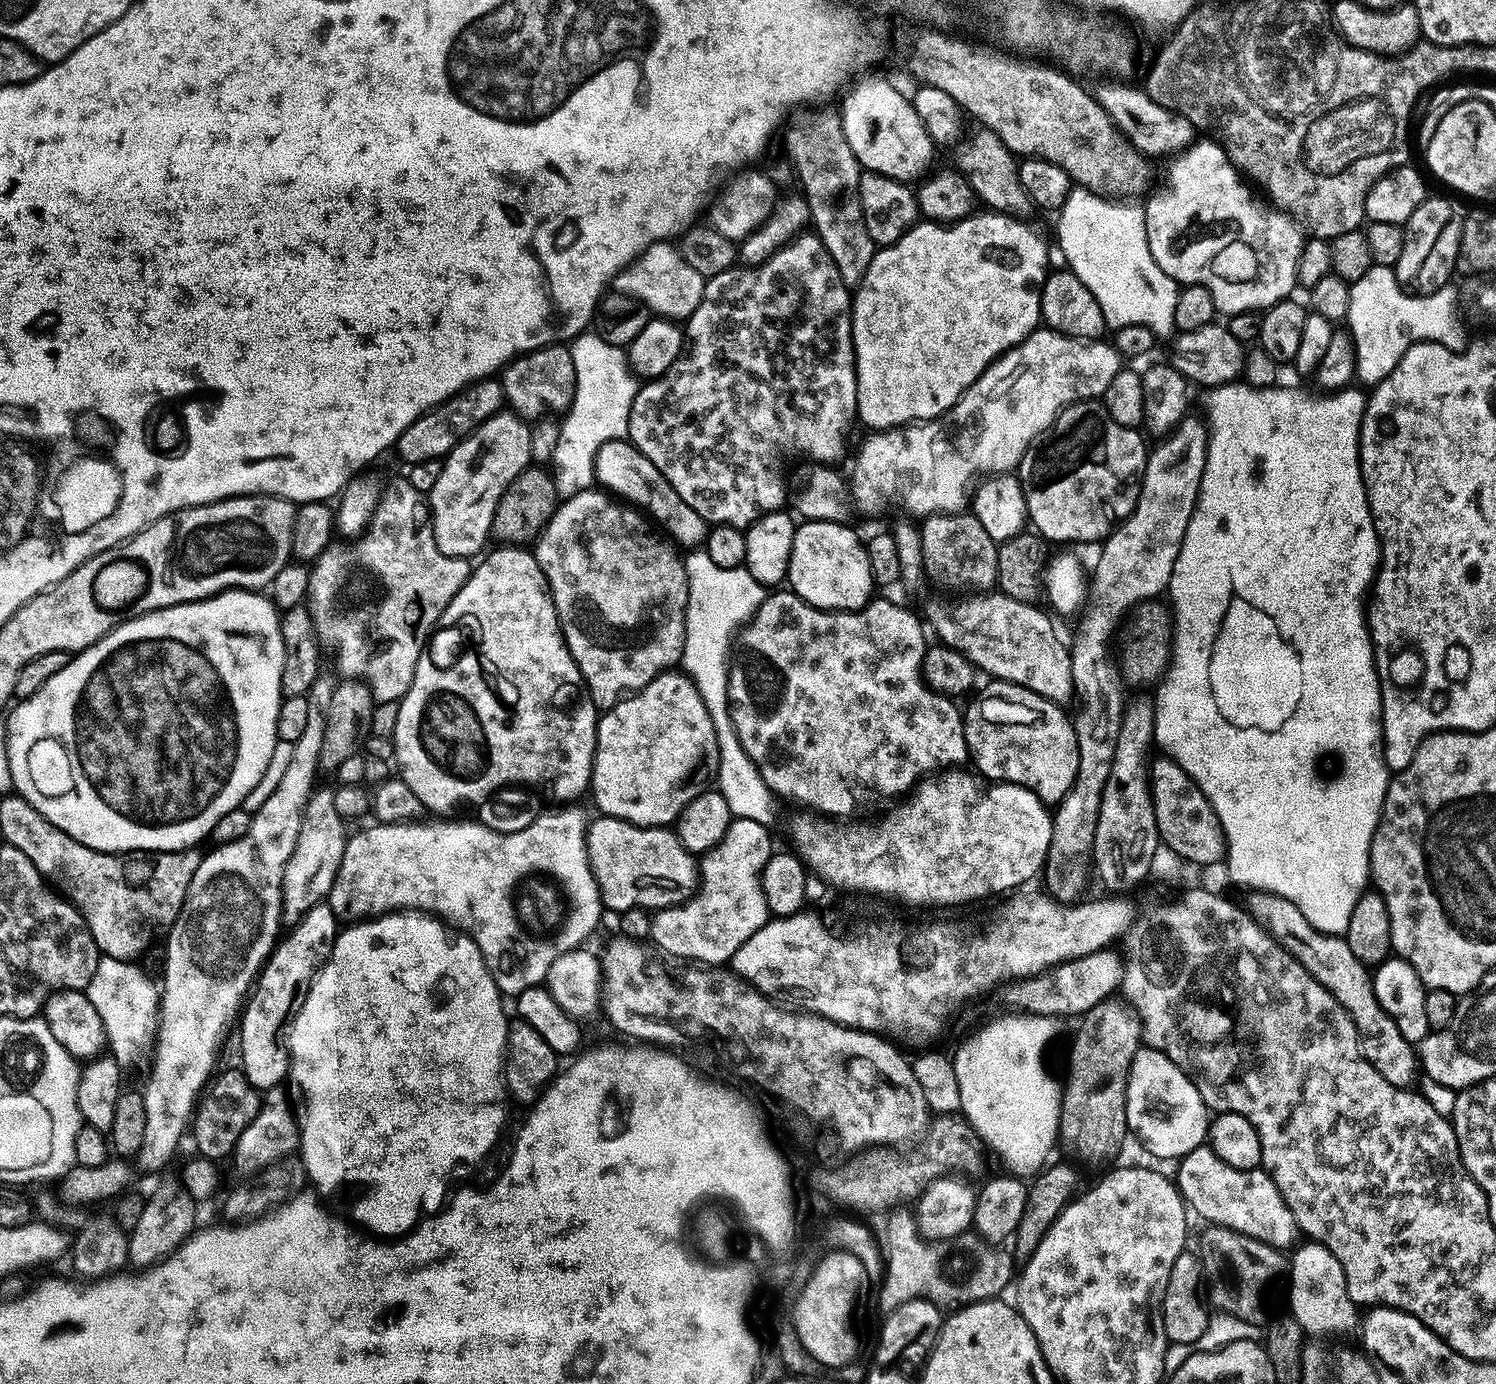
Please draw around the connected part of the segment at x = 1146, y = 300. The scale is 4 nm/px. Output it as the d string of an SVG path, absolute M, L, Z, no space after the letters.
M1073 187L1055 217L1056 240L1068 263L1065 265L1098 298L1109 329L1146 326L1157 338L1171 337L1176 332L1174 302L1178 285L1154 262L1146 238L1144 209L1132 204L1135 203L1117 202L1085 188Z

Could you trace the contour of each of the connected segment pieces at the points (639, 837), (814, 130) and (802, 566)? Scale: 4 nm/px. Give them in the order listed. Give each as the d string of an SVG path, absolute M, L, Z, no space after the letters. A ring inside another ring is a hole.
M597 815L597 820L587 825L584 842L588 851L588 861L600 891L600 902L605 909L619 914L631 908L659 910L673 908L675 904L683 904L698 887L698 860L693 853L687 852L682 842L676 837L671 827L641 828L639 824L631 824L613 816Z
M839 115L816 116L805 124L800 124L788 134L788 156L800 175L802 195L810 206L810 224L815 235L819 236L822 246L834 258L842 282L850 290L855 289L866 274L878 245L870 238L862 214L860 201L861 167L850 142L846 142L844 125Z
M804 520L796 529L786 584L810 606L859 610L873 599L874 581L865 541L846 525L835 520Z

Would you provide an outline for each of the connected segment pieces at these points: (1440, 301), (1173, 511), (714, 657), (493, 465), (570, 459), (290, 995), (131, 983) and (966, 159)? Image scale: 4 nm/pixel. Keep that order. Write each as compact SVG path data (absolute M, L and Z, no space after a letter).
M1373 264L1362 278L1351 281L1346 328L1356 351L1355 379L1367 386L1382 383L1390 370L1398 366L1410 345L1419 344L1421 340L1440 344L1452 354L1464 352L1470 343L1470 335L1464 329L1460 296L1454 288L1439 288L1425 296L1417 296L1401 288L1395 271L1387 264Z
M1192 414L1185 415L1157 444L1160 445L1148 453L1134 510L1099 545L1100 557L1090 568L1090 583L1079 613L1080 625L1076 628L1076 637L1072 642L1070 640L1073 684L1078 700L1080 698L1080 709L1074 712L1078 774L1074 786L1070 786L1052 812L1050 850L1042 869L1043 887L1061 904L1071 905L1081 899L1080 891L1086 880L1084 871L1087 868L1089 871L1092 864L1092 843L1096 837L1102 790L1110 774L1114 746L1126 707L1126 684L1117 665L1108 661L1106 642L1133 608L1159 597L1167 589L1174 570L1174 558L1178 558L1178 550L1182 550L1186 526L1190 526L1190 518L1196 509L1202 474L1208 461L1205 423L1198 418L1195 420Z
M692 550L684 556L684 569L688 579L688 605L684 623L684 653L680 655L680 664L684 675L692 680L702 702L706 704L710 722L714 722L714 738L718 738L718 766L714 784L722 798L726 798L726 806L730 806L735 819L750 818L768 826L772 820L774 794L766 786L750 754L742 750L742 742L738 742L738 734L728 710L728 639L738 624L745 625L759 610L766 588L743 566L714 566L714 562L710 562L710 554L702 550Z
M501 410L486 422L482 422L453 452L444 457L442 474L434 482L434 490L426 499L432 513L432 533L438 542L438 550L447 556L472 558L475 552L485 551L484 543L489 543L494 510L510 482L522 474L524 468L533 463L530 454L531 427L511 410Z
M588 330L571 341L576 389L568 411L559 421L558 446L550 461L557 497L567 498L589 491L596 479L596 455L606 442L623 440L628 434L630 406L636 397L638 380L630 371L625 349L606 342Z
M327 902L316 904L298 921L291 925L288 937L281 939L272 949L272 955L268 957L264 967L260 969L260 975L247 997L242 1008L240 1022L240 1061L239 1067L242 1069L245 1078L258 1090L275 1088L281 1083L280 1079L287 1077L290 1072L290 1061L288 1058L288 1042L286 1039L286 1025L295 1016L296 1011L302 1006L306 994L310 990L312 980L320 971L328 956L332 952L332 944L338 935L338 917L333 914L332 908Z
M103 955L93 978L84 990L91 1005L102 1018L105 1039L111 1052L122 1068L134 1063L154 1042L158 1023L159 987L133 961L110 958Z
M980 130L976 138L968 145L965 143L956 156L955 167L968 180L973 193L985 200L987 207L1005 216L1028 218L1034 212L1032 199L1022 190L1020 166L1017 157L999 140L992 131Z

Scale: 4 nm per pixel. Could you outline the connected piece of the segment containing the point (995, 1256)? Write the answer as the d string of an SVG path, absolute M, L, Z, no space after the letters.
M892 1210L886 1216L888 1233L882 1236L886 1267L879 1285L881 1313L893 1312L898 1306L915 1300L925 1300L941 1310L965 1308L967 1304L997 1299L1003 1293L1000 1291L1013 1283L1014 1260L1003 1252L1003 1247L990 1244L975 1234L929 1242L916 1231L913 1213L902 1211Z

